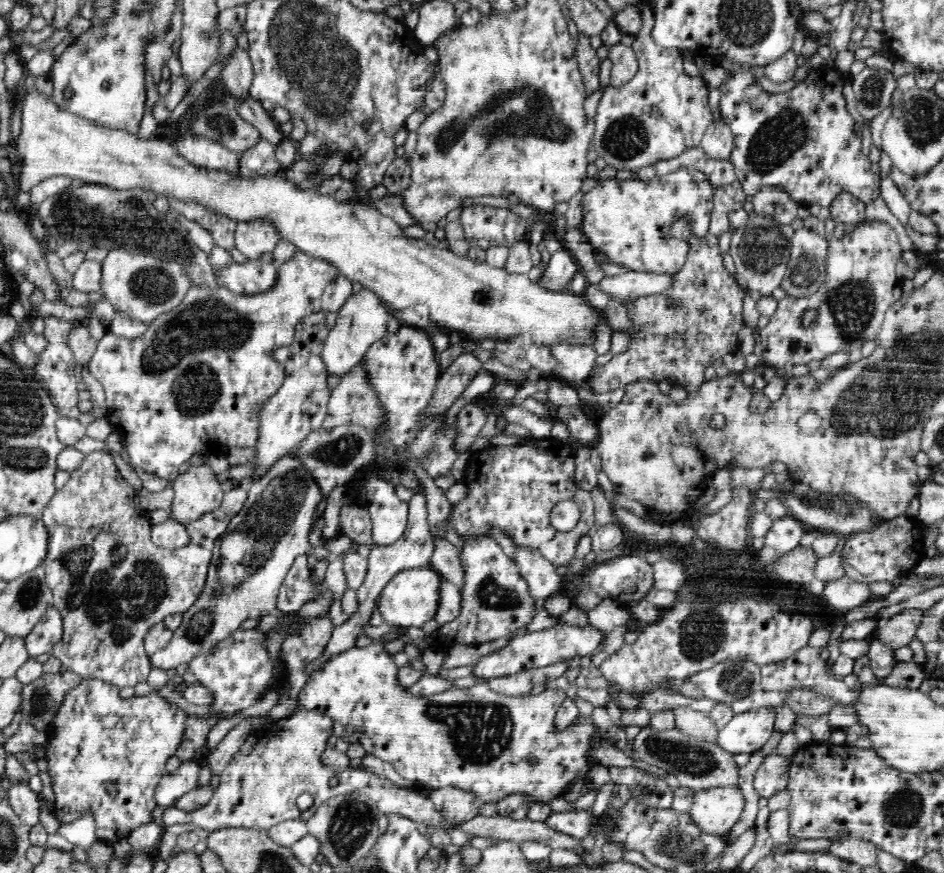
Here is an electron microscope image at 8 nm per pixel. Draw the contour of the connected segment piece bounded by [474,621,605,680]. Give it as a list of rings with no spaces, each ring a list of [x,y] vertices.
[[[558,621],[556,627],[546,628],[540,631],[526,632],[510,639],[509,644],[497,652],[487,654],[478,663],[474,664],[474,674],[478,678],[498,678],[518,674],[522,670],[538,668],[548,665],[556,665],[574,658],[593,654],[594,650],[603,644],[605,636],[592,625],[584,627],[573,626]]]

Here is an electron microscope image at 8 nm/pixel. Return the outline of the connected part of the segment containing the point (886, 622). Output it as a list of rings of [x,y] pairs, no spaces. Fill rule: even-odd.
[[[906,609],[892,618],[878,619],[873,637],[894,651],[906,647],[915,639],[923,612],[918,609]]]

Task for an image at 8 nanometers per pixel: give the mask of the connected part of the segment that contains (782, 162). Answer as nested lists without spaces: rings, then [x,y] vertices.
[[[729,64],[729,69],[732,70],[732,76],[726,78],[719,87],[721,93],[719,111],[722,120],[730,125],[732,134],[734,135],[734,144],[731,149],[729,160],[734,166],[736,177],[738,177],[738,181],[740,181],[744,192],[747,195],[754,196],[763,186],[782,187],[784,191],[790,193],[790,197],[796,200],[796,202],[800,204],[808,204],[809,206],[812,204],[820,204],[822,208],[828,208],[840,192],[849,192],[864,204],[868,204],[868,202],[872,202],[872,200],[881,196],[881,176],[872,172],[871,158],[862,154],[862,133],[860,124],[852,118],[852,114],[850,114],[848,108],[846,108],[843,88],[847,83],[847,76],[844,72],[840,72],[835,66],[830,69],[828,67],[822,67],[821,69],[808,70],[806,72],[806,78],[802,81],[798,80],[798,85],[794,86],[792,90],[788,90],[785,94],[770,94],[770,92],[766,92],[758,86],[755,77],[752,76],[752,72],[743,71],[738,65],[731,64]]]

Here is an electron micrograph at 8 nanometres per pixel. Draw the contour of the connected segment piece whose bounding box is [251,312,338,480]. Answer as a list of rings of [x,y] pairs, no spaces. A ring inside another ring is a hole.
[[[320,312],[304,317],[295,325],[294,340],[276,352],[276,360],[282,360],[281,364],[284,365],[285,378],[278,392],[259,406],[258,436],[253,445],[257,453],[252,460],[257,465],[257,471],[251,479],[258,480],[268,474],[269,468],[278,459],[294,450],[311,432],[322,427],[332,390],[328,389],[326,383],[329,373],[321,352],[330,329],[336,324],[337,316],[337,312]]]

